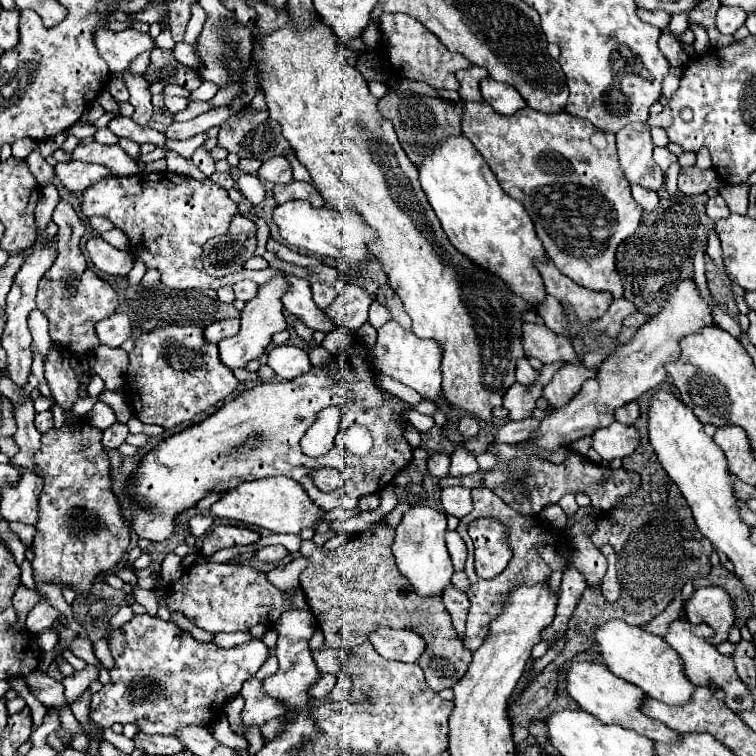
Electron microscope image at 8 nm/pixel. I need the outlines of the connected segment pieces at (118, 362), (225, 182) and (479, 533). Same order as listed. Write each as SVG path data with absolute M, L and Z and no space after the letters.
M97 346L89 354L89 366L105 382L105 390L122 393L125 370L129 366L129 354L123 348Z
M213 172L213 174L211 174L211 180L217 182L217 184L219 184L221 188L225 188L225 190L231 190L231 188L235 186L235 180L231 178L229 172Z
M479 518L473 524L469 524L469 536L475 544L477 576L493 578L501 574L511 560L505 524L493 518Z

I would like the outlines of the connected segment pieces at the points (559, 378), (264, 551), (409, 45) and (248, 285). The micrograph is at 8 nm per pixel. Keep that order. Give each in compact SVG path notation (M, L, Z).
M565 364L555 372L553 380L543 388L543 398L547 398L551 406L561 408L581 390L581 384L593 378L595 374L597 374L595 370L589 370L583 364Z
M271 545L262 547L258 552L255 553L253 559L263 560L266 562L274 562L282 560L288 551L282 545Z
M383 14L381 16L381 34L383 34L381 36L383 46L389 54L389 60L395 66L395 70L405 78L425 82L433 88L457 90L459 82L455 78L455 72L471 66L471 62L465 56L449 52L437 40L437 36L433 36L419 20L407 16L407 14Z
M243 280L243 282L237 282L237 284L233 286L233 290L235 290L235 296L237 296L237 300L249 302L249 300L253 300L253 298L257 296L257 290L259 290L259 286L257 286L255 282L251 282L251 280Z

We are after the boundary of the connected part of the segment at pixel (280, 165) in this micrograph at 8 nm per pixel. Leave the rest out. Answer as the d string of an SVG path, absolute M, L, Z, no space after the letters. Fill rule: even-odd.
M269 158L269 160L265 160L263 166L259 168L257 176L261 180L269 180L273 184L289 184L289 182L293 182L291 164L285 158Z

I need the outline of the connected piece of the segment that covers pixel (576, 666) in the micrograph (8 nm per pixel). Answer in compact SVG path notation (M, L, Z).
M573 662L571 668L567 670L567 692L569 696L581 706L581 710L597 716L605 724L619 724L623 728L635 730L641 736L647 736L649 740L655 742L665 742L665 744L677 744L679 732L667 728L663 722L651 720L641 712L641 698L645 692L631 682L625 682L609 672L605 664L595 664L595 662Z

